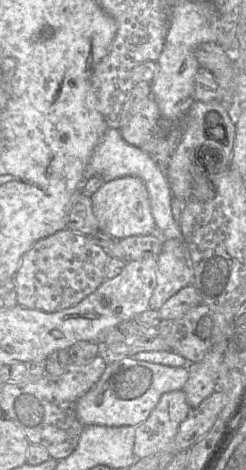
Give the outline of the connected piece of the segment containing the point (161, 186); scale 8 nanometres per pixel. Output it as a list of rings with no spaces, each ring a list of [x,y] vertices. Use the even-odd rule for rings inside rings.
[[[108,128],[96,145],[84,172],[84,179],[101,176],[105,183],[111,180],[134,176],[141,179],[148,191],[151,213],[159,235],[163,239],[182,239],[180,225],[174,220],[171,203],[172,192],[164,168],[140,148],[127,143],[116,128]]]

